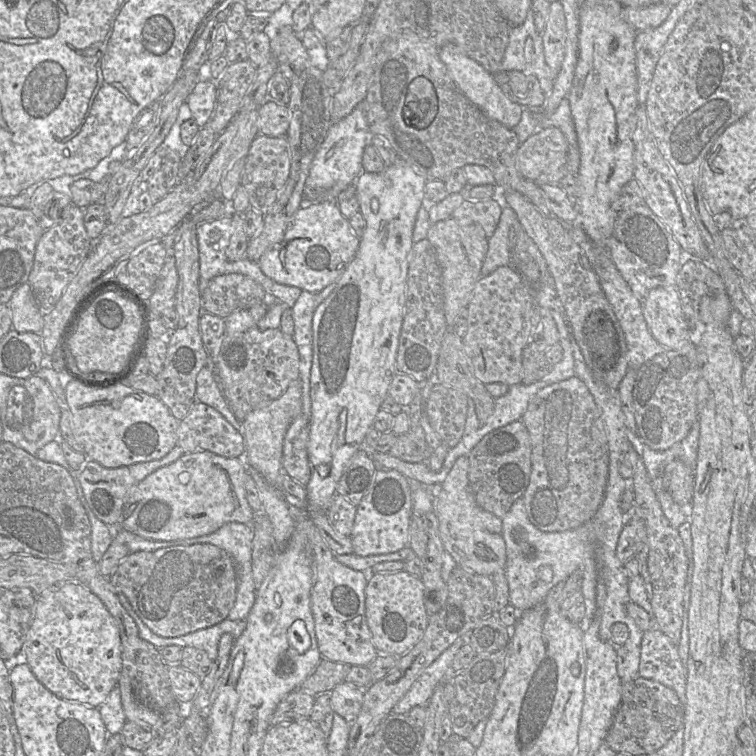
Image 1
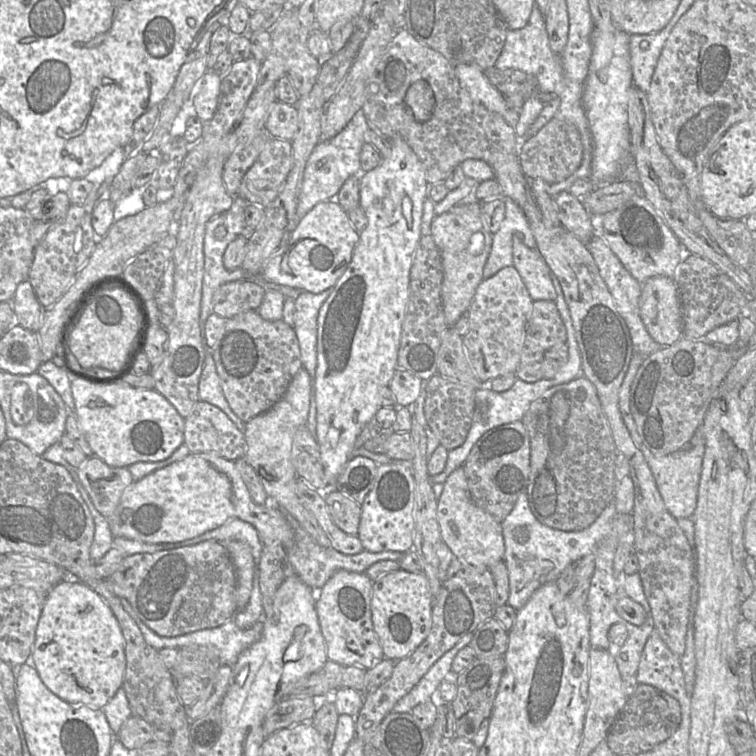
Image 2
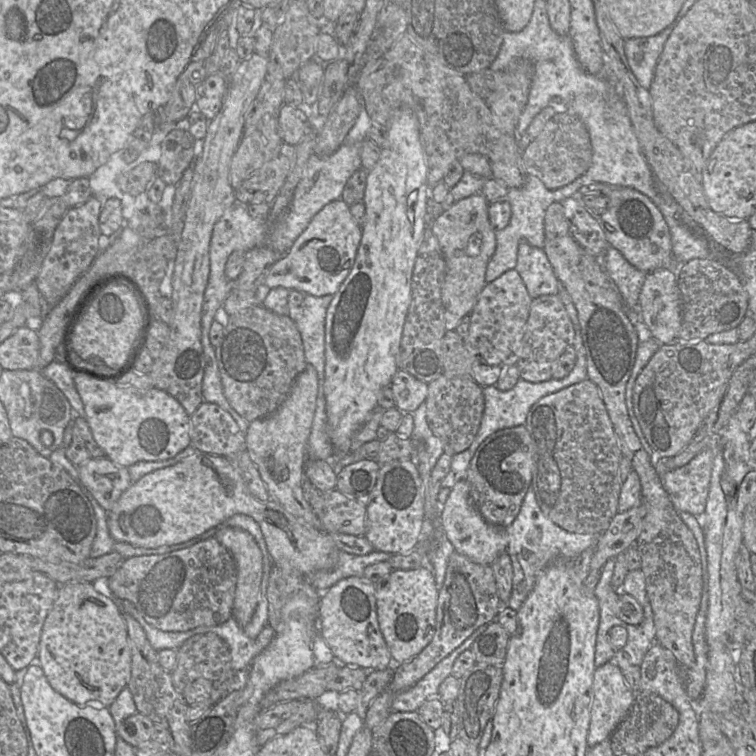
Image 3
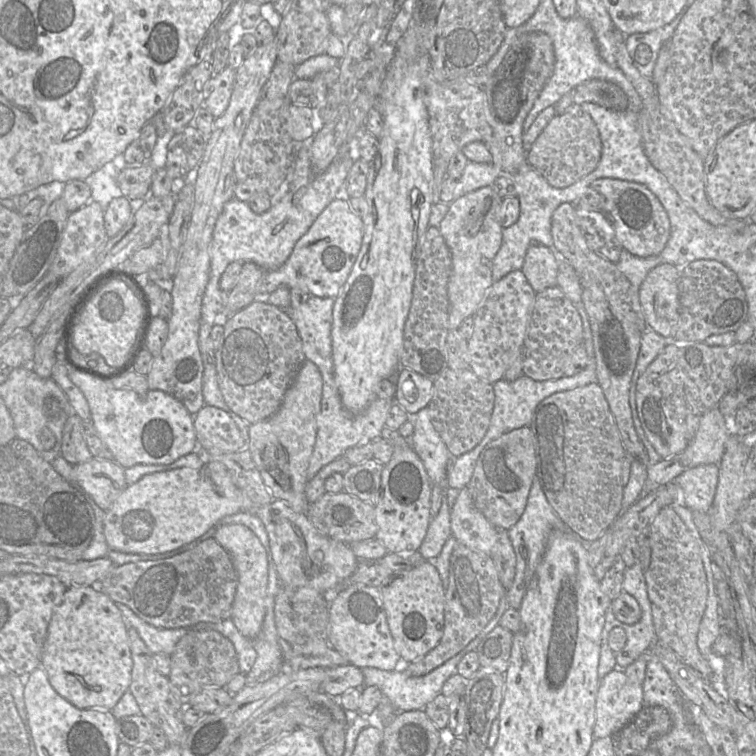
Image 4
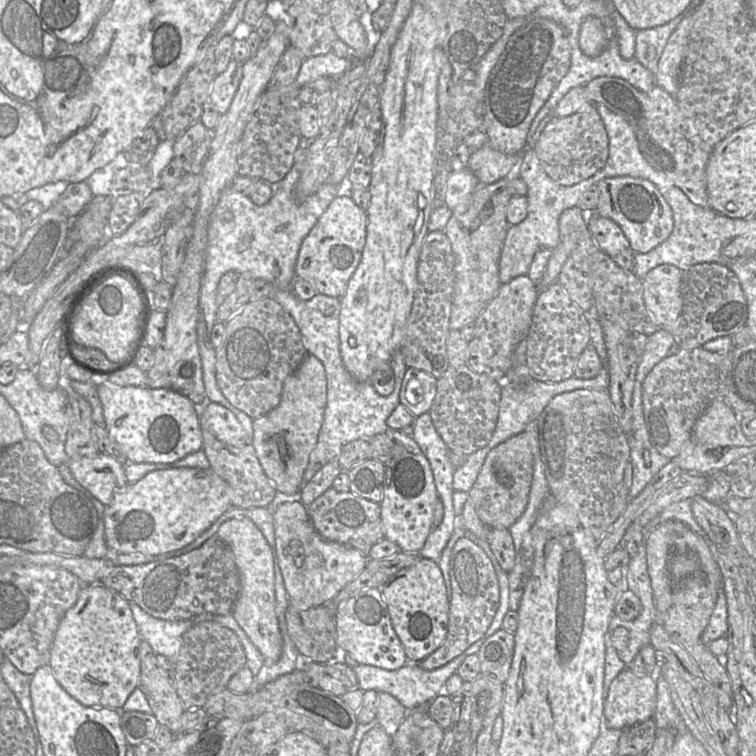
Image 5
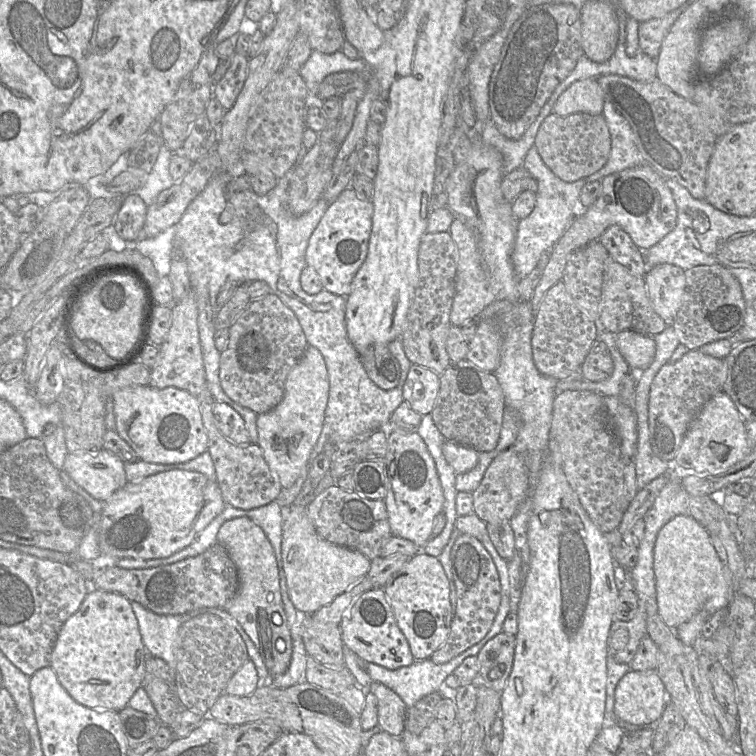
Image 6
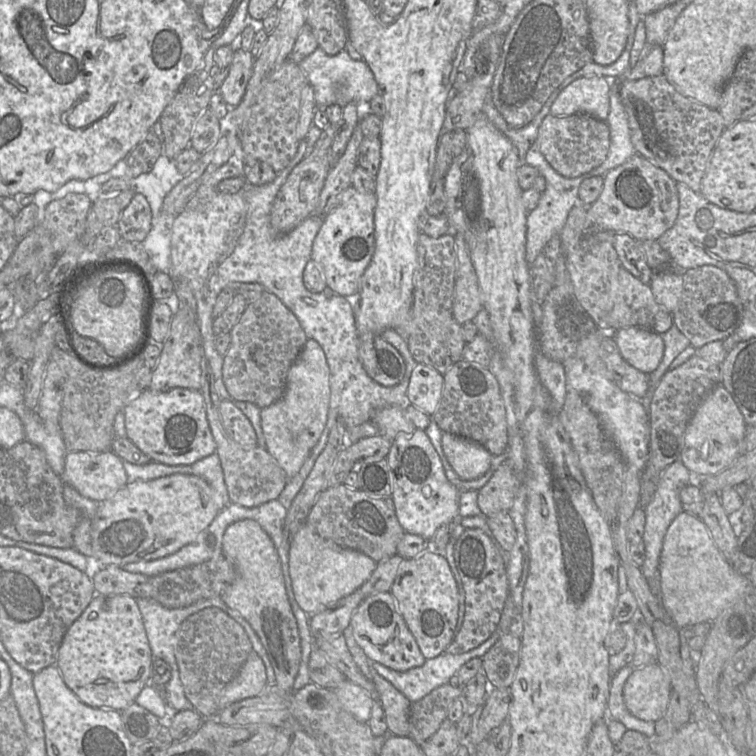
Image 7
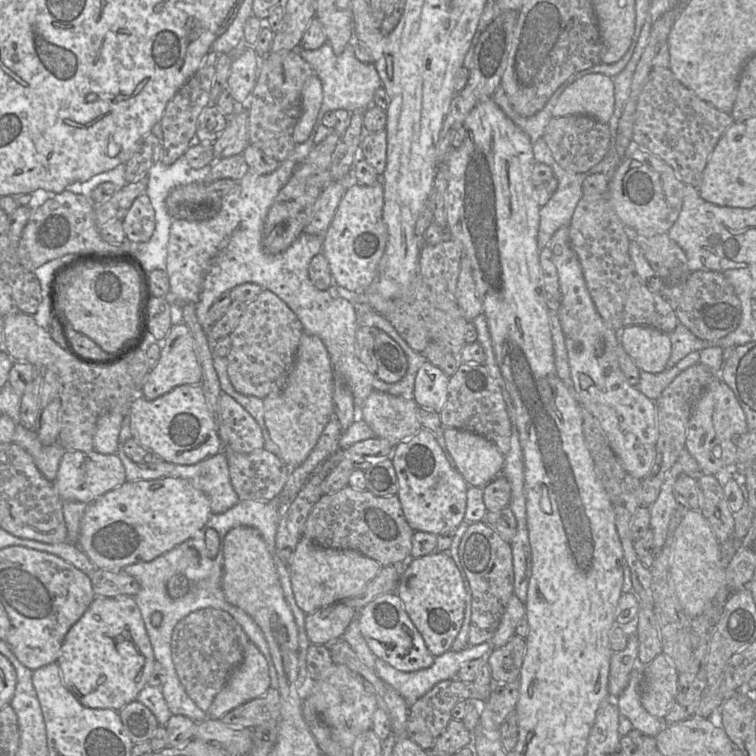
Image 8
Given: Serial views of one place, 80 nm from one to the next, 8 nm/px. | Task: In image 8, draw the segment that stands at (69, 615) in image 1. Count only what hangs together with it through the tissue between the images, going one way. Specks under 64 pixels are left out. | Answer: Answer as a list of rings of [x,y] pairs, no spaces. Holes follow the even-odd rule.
[[[118,595],[115,597],[96,596],[82,617],[69,629],[63,641],[57,664],[60,668],[62,681],[65,687],[77,698],[77,700],[88,708],[105,708],[120,711],[123,707],[136,700],[139,692],[148,685],[153,664],[155,661],[153,648],[147,634],[140,609],[135,598],[129,595]]]

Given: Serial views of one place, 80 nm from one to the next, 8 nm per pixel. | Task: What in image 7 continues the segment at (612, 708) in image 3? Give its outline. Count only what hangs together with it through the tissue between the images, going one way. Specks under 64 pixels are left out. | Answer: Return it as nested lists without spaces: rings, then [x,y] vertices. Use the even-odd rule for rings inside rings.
[[[656,662],[634,669],[624,685],[623,698],[633,716],[656,722],[667,710],[671,691],[669,676]]]

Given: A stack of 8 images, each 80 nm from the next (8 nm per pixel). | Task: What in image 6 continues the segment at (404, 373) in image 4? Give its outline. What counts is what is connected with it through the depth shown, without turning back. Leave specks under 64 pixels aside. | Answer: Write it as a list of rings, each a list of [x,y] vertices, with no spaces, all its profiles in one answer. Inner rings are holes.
[[[412,364],[403,387],[404,402],[422,416],[430,414],[439,393],[439,377],[428,368]]]

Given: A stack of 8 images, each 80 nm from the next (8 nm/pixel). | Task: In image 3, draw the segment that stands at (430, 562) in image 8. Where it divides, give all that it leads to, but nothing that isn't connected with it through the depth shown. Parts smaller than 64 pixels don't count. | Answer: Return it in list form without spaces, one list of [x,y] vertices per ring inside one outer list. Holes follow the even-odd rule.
[[[429,566],[392,570],[375,583],[376,612],[380,631],[391,658],[404,663],[418,655],[432,640],[436,628],[439,589]]]

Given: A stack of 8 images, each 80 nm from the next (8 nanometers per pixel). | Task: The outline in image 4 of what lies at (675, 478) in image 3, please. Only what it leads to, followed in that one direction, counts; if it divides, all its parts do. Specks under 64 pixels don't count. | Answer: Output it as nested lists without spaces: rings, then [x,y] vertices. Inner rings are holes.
[[[716,464],[686,469],[673,481],[681,489],[681,502],[693,512],[707,513],[715,497],[718,475]]]

